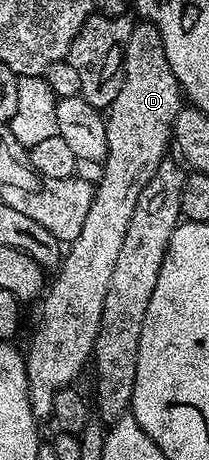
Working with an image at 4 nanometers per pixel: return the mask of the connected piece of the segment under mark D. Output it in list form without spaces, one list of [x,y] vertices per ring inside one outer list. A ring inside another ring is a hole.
[[[136,21],[129,36],[129,44],[123,53],[122,76],[121,92],[117,92],[117,100],[113,100],[105,114],[108,152],[101,163],[103,175],[95,186],[95,199],[89,208],[89,216],[85,218],[85,228],[81,230],[81,236],[77,236],[62,255],[62,265],[57,270],[59,276],[52,286],[50,283],[42,299],[43,315],[40,316],[39,327],[31,338],[31,347],[25,350],[27,381],[31,387],[31,411],[39,420],[52,417],[57,392],[70,387],[75,382],[74,378],[86,366],[88,369],[92,361],[97,332],[101,328],[101,312],[105,308],[105,294],[109,292],[109,280],[112,279],[113,268],[117,264],[117,252],[121,252],[125,232],[129,232],[129,220],[133,220],[133,208],[137,208],[137,200],[141,200],[145,184],[153,180],[153,172],[157,172],[159,165],[164,162],[166,154],[163,153],[167,150],[167,144],[169,148],[172,141],[174,122],[185,106],[185,95],[179,88],[177,76],[173,76],[173,68],[169,68],[161,36],[151,22]]]

